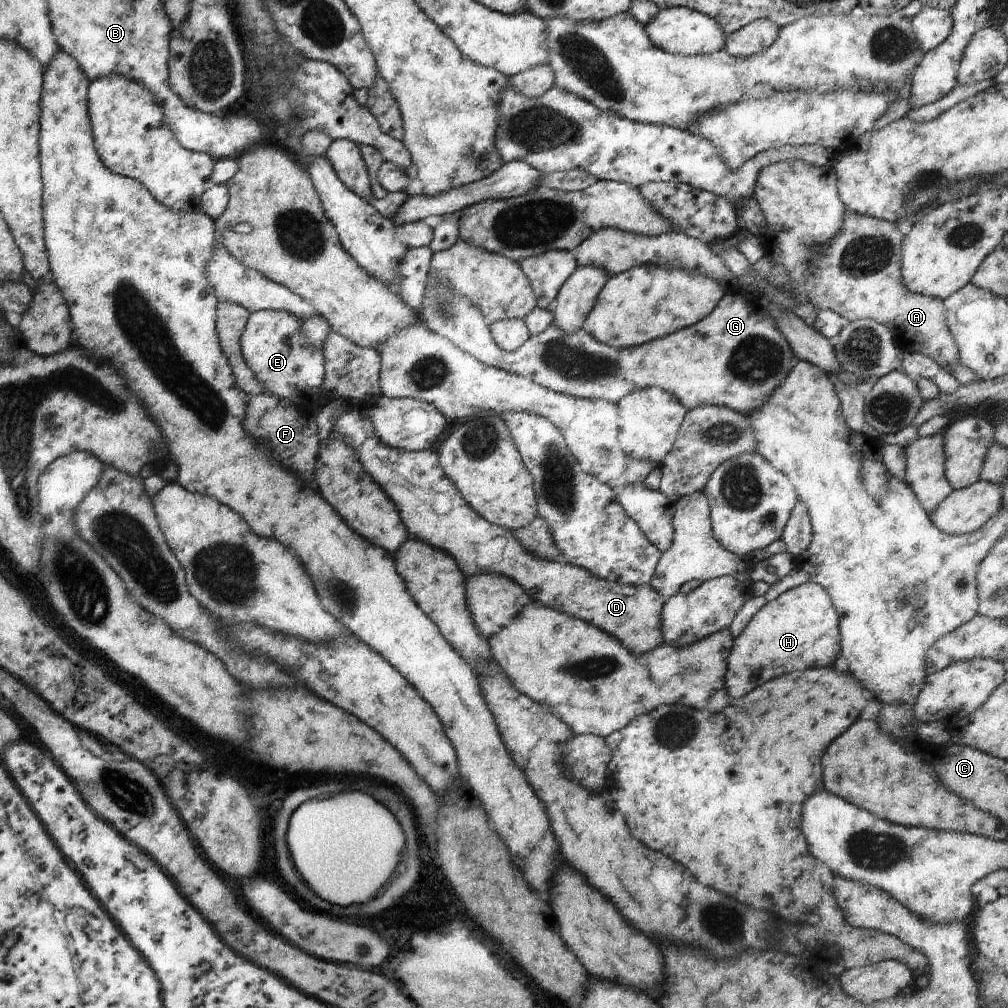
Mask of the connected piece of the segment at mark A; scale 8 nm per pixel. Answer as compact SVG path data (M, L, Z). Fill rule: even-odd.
M846 210L841 228L834 237L823 243L817 250L822 261L810 274L812 287L807 291L808 301L817 309L829 309L848 322L857 319L871 319L889 329L897 342L905 349L916 350L929 357L940 367L951 368L959 364L955 341L945 324L944 306L940 299L909 292L902 283L900 275L900 246L903 234L895 223L875 217L860 215Z

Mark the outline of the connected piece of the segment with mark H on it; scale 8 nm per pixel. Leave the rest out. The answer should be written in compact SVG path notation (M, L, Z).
M808 580L779 596L768 598L739 636L732 639L723 677L729 698L741 698L755 686L793 670L831 666L839 652L837 626L838 616L820 584Z

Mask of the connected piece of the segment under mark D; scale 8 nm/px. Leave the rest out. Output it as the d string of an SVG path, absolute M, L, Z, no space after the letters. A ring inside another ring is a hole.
M329 397L330 401L339 405L340 415L334 420L332 430L336 436L352 448L356 459L366 472L392 500L394 509L398 512L401 522L407 529L407 534L415 539L422 540L432 547L446 552L463 576L474 574L495 573L506 576L518 584L531 601L541 603L546 607L577 617L583 622L606 632L632 655L640 655L656 646L663 644L660 631L661 609L665 599L657 594L650 586L622 585L611 581L601 580L584 568L569 564L565 560L548 561L527 552L512 535L512 531L498 527L480 517L459 494L455 485L443 474L436 452L430 449L420 451L404 451L394 449L383 444L375 434L373 425L368 419L368 407L356 400Z

